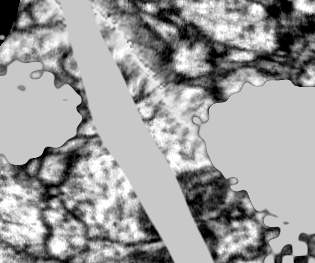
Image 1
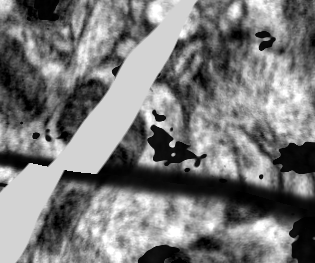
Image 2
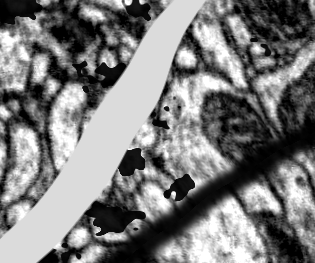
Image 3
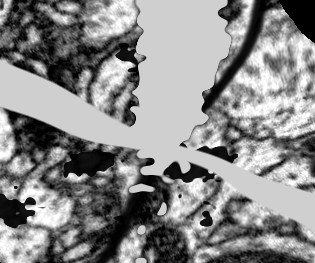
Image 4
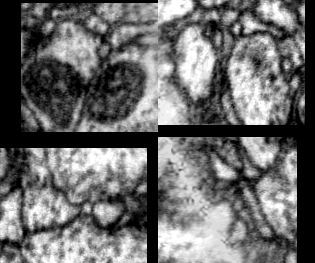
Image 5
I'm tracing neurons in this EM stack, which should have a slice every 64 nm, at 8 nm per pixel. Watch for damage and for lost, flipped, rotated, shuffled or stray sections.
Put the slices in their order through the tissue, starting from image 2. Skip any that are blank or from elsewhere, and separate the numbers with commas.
2, 3, 4, 5, 1

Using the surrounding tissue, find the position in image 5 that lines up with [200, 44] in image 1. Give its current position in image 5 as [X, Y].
[226, 109]

